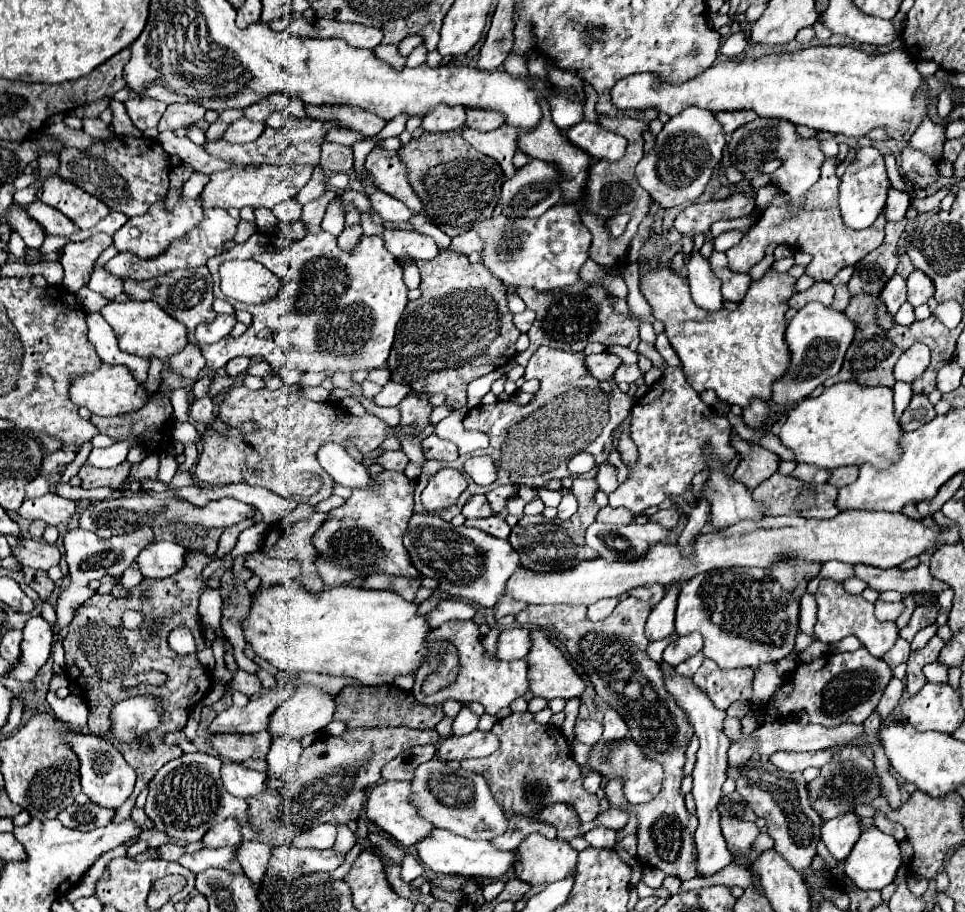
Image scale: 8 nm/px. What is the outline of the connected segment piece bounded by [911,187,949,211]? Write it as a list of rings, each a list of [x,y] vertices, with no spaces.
[[[943,187],[943,189],[939,189],[935,195],[929,195],[929,197],[925,197],[925,199],[913,199],[911,203],[913,203],[913,207],[915,207],[917,211],[933,211],[933,209],[939,207],[941,199],[943,199],[947,193],[949,193],[949,188]]]

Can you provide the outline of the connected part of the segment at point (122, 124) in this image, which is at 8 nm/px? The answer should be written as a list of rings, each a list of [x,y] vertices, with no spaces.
[[[111,101],[111,109],[113,109],[113,131],[117,135],[133,135],[137,137],[139,131],[133,127],[133,121],[129,119],[127,111],[125,111],[125,105],[119,103],[119,101]]]

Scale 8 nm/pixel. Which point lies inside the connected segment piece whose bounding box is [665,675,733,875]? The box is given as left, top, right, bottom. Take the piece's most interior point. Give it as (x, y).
(712, 854)

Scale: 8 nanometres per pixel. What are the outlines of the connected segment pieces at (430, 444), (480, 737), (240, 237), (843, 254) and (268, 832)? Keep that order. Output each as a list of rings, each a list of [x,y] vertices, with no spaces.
[[[429,435],[423,441],[423,455],[425,459],[437,459],[437,461],[455,461],[459,457],[457,445],[437,435]]]
[[[473,731],[467,735],[451,735],[441,741],[437,757],[441,761],[461,761],[461,759],[473,759],[473,757],[487,757],[499,747],[499,741],[491,731]]]
[[[239,221],[237,223],[237,233],[235,233],[235,237],[233,237],[233,241],[235,243],[245,243],[247,239],[249,239],[249,235],[251,233],[255,233],[257,231],[257,227],[255,227],[255,223],[251,223],[251,221]]]
[[[825,159],[821,165],[821,177],[819,181],[805,193],[805,203],[803,209],[797,213],[791,209],[781,209],[781,195],[775,197],[769,207],[759,215],[757,223],[751,227],[749,233],[743,235],[741,243],[731,247],[727,251],[729,257],[729,267],[733,271],[743,271],[749,273],[749,269],[759,263],[765,255],[765,249],[769,243],[779,243],[805,251],[813,255],[813,261],[807,267],[807,275],[811,275],[817,281],[831,281],[835,273],[847,265],[855,265],[861,261],[867,253],[877,249],[883,243],[883,227],[885,227],[885,215],[881,213],[879,219],[873,223],[873,227],[855,231],[845,227],[841,215],[839,215],[839,205],[837,205],[837,187],[839,187],[839,177],[835,175],[837,163],[835,159]]]
[[[407,727],[345,729],[337,737],[321,735],[303,749],[295,779],[291,781],[283,781],[271,775],[265,759],[243,763],[249,769],[263,771],[269,779],[269,787],[265,789],[265,795],[261,795],[261,799],[247,799],[249,817],[253,819],[253,823],[257,823],[257,827],[261,827],[261,841],[271,847],[289,845],[293,843],[293,835],[309,831],[321,823],[339,825],[357,821],[367,799],[367,791],[381,779],[381,767],[413,745],[437,745],[439,739],[441,737],[435,729],[413,731]]]

